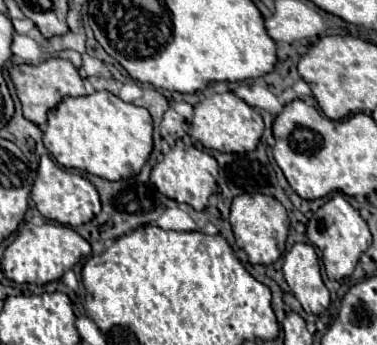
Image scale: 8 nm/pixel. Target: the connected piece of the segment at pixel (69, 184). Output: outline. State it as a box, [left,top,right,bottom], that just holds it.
[31,155,101,227]

